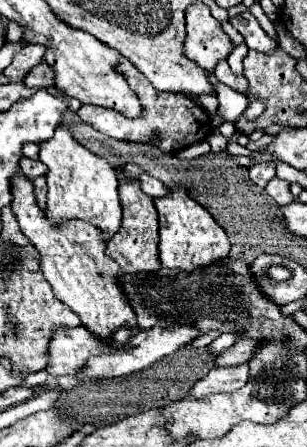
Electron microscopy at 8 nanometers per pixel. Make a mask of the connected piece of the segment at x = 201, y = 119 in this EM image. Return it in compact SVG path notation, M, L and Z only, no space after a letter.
M127 59L119 61L119 65L115 67L119 69L121 75L133 75L133 91L141 101L143 113L135 119L123 117L117 111L109 111L109 109L101 109L95 105L81 105L77 115L89 123L93 129L97 129L99 133L117 139L117 141L131 141L131 143L151 143L153 147L157 147L163 153L175 153L179 149L185 149L197 141L207 139L207 133L211 131L211 121L209 115L197 107L187 95L181 93L167 93L167 91L157 91L147 77L135 67L131 65Z

